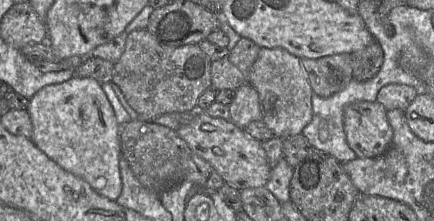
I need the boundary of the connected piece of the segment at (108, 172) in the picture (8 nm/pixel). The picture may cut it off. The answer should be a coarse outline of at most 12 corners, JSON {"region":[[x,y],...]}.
{"region":[[99,82],[29,99],[31,140],[119,197],[120,124]]}

